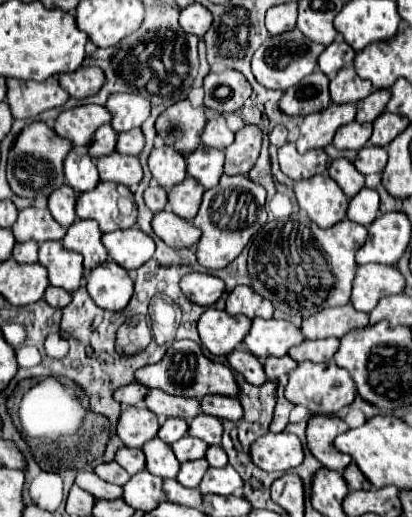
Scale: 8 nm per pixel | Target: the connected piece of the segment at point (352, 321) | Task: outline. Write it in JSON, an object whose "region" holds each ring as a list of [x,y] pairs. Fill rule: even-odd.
{"region":[[[351,303],[343,307],[323,309],[311,317],[307,317],[301,325],[301,331],[305,339],[325,339],[325,337],[337,337],[341,339],[345,333],[353,329],[361,329],[369,325],[369,315],[353,309]]]}

